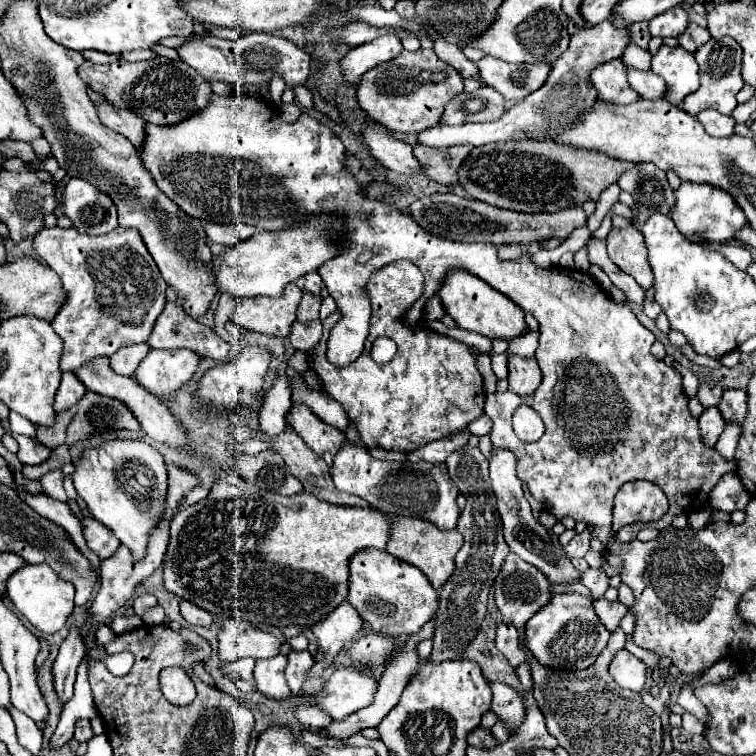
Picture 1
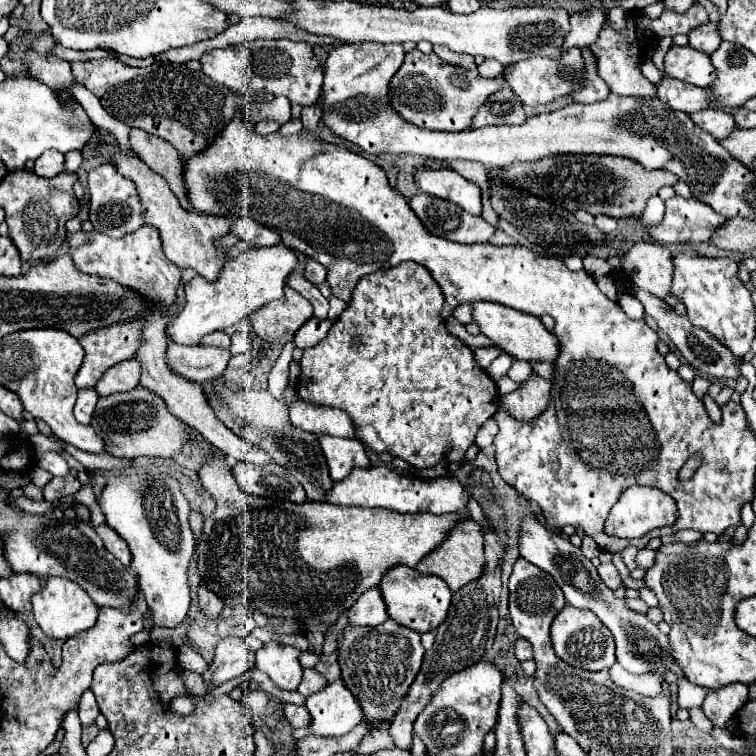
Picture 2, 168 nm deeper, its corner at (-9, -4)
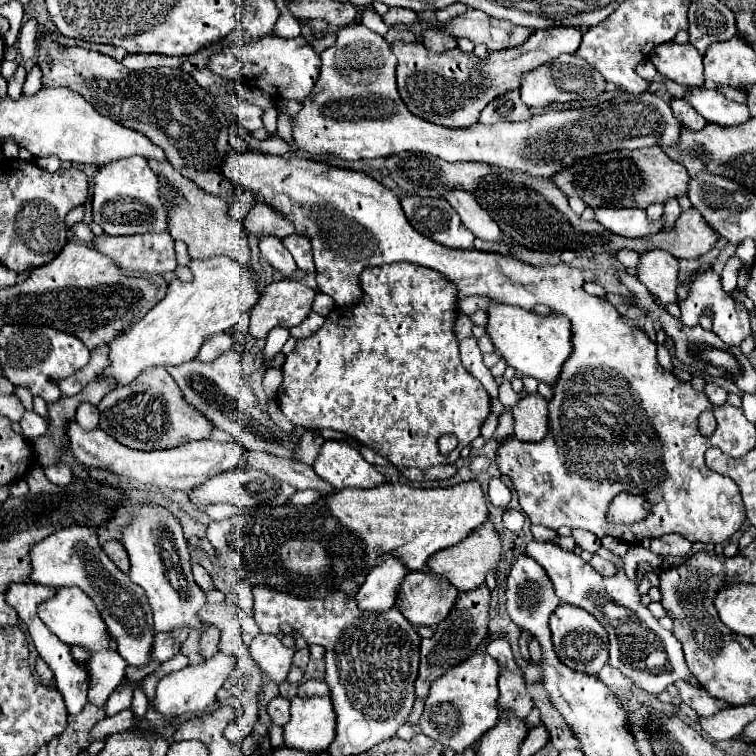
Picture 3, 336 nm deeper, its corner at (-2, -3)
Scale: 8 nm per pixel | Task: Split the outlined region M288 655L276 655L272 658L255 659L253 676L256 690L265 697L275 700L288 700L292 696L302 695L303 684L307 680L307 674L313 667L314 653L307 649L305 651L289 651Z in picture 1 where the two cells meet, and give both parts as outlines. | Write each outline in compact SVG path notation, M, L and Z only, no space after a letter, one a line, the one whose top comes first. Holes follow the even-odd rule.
M307 649L305 651L289 651L287 655L287 667L285 670L286 682L292 696L302 695L303 684L307 680L307 674L313 667L314 653Z
M286 655L255 659L253 676L256 690L269 699L288 700L291 692L286 682L286 667Z

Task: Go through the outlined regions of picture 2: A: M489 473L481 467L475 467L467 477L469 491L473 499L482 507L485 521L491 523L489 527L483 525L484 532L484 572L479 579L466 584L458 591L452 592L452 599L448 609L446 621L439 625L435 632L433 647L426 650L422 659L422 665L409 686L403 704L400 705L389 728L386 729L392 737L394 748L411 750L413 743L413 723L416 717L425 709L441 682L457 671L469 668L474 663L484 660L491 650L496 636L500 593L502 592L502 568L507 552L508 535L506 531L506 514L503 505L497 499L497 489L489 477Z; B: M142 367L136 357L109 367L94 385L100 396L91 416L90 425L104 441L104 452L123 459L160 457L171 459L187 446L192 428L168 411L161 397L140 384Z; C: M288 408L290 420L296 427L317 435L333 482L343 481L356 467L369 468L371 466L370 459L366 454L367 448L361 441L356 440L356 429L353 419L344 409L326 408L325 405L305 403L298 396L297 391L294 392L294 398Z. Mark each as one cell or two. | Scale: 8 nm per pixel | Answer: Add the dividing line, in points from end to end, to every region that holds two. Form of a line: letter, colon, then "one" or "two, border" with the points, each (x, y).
A: one
B: two, border (139, 384), (129, 390), (100, 396)
C: two, border (317, 435), (325, 433), (347, 436), (355, 440)

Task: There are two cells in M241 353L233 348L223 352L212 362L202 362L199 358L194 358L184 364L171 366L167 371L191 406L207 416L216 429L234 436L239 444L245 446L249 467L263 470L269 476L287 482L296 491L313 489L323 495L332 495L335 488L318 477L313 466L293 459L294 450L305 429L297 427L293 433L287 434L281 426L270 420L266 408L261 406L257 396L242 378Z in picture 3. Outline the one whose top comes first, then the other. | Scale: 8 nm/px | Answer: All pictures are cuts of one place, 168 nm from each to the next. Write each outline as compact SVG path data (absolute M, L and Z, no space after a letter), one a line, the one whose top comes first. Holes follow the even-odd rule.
M233 348L223 352L212 362L202 362L194 358L184 364L167 368L168 374L178 384L187 402L203 416L207 416L216 429L221 429L243 444L247 451L267 452L273 456L293 459L304 428L297 427L293 433L287 434L281 426L270 420L266 408L258 402L257 396L244 382L241 372L240 350Z
M249 451L247 453L249 467L257 468L274 476L282 482L287 482L296 491L313 489L323 495L332 495L335 488L326 480L316 475L313 466L308 466L296 459L288 459L267 452Z

